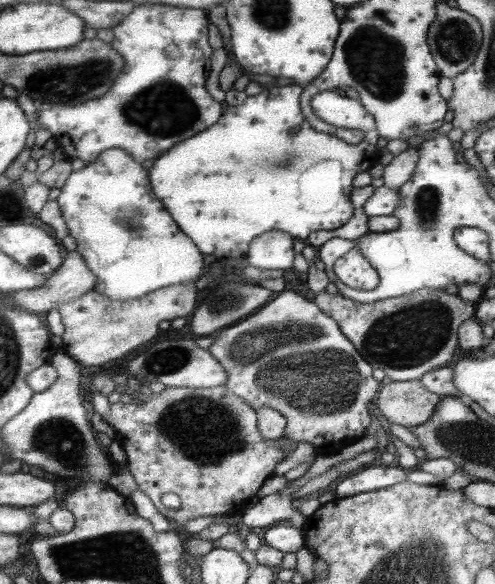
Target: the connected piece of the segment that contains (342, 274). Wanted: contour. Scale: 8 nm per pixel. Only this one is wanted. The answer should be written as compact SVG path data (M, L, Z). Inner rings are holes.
M356 248L333 263L333 273L346 288L370 291L378 286L377 270Z

